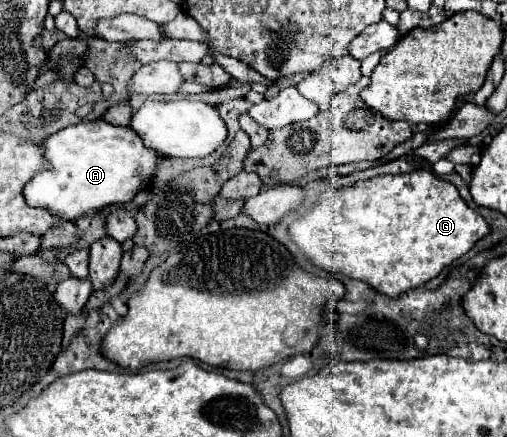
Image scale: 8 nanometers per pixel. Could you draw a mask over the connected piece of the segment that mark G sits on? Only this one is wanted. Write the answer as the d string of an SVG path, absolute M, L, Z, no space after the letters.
M417 170L411 174L377 176L341 190L329 190L313 210L289 226L289 234L315 266L363 280L371 288L397 298L409 288L423 286L431 278L439 276L445 266L467 254L477 240L491 234L491 226L481 214L465 204L451 182L441 180L433 172Z

